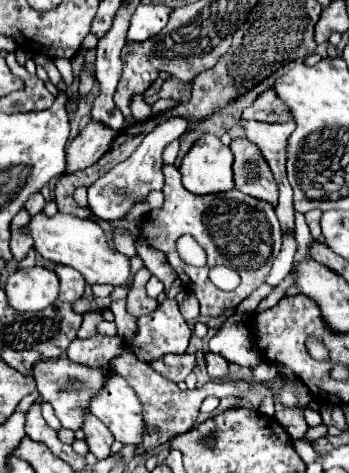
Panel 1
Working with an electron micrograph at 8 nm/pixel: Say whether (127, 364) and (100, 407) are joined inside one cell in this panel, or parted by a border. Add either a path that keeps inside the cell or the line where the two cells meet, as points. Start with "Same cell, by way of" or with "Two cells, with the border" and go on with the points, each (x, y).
Two cells, with the border (115, 372), (119, 373), (129, 383), (129, 386), (133, 388), (141, 401), (144, 420), (144, 434), (141, 445)

